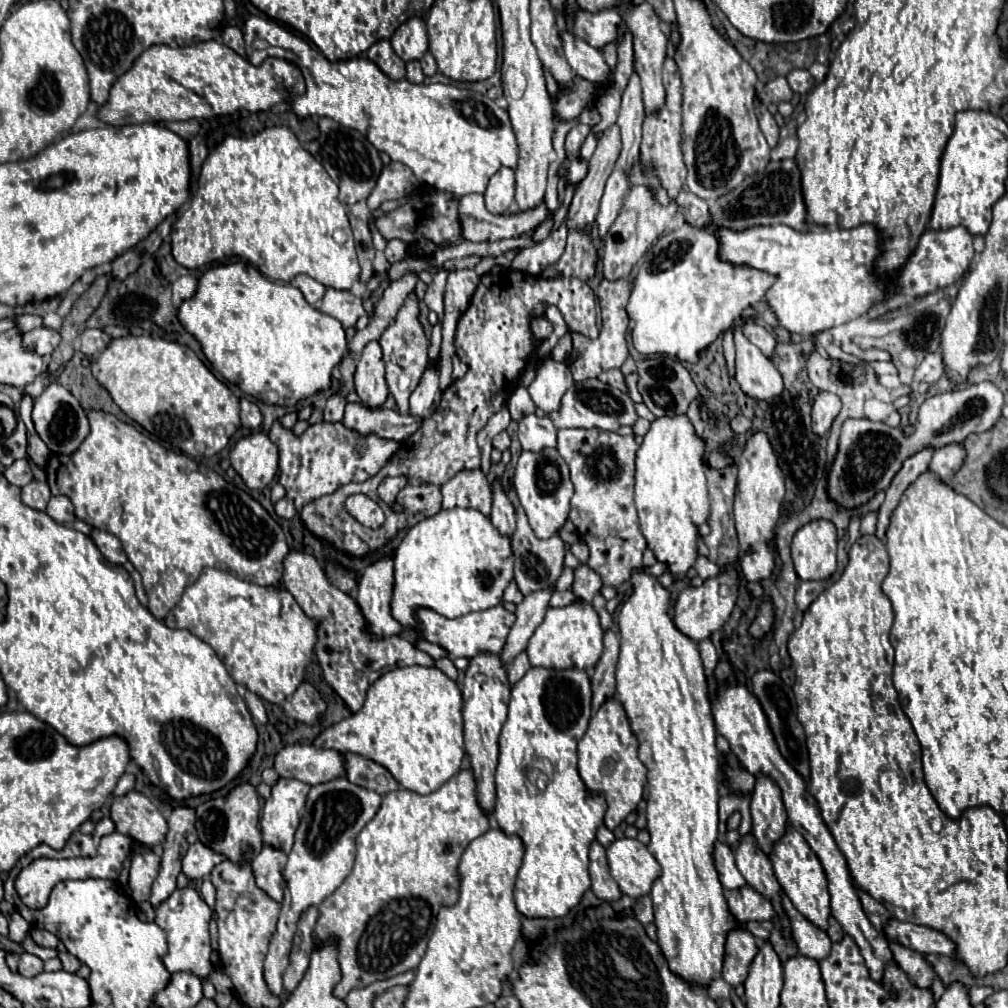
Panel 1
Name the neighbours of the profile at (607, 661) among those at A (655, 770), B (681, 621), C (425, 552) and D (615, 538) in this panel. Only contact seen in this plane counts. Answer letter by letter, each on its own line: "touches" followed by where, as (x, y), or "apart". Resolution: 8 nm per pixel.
A: touches (616, 665)
B: apart
C: apart
D: apart

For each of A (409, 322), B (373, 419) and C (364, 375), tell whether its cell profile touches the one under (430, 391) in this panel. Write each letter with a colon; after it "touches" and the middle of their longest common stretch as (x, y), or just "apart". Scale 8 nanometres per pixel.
A: touches (415, 386)
B: touches (416, 415)
C: apart

